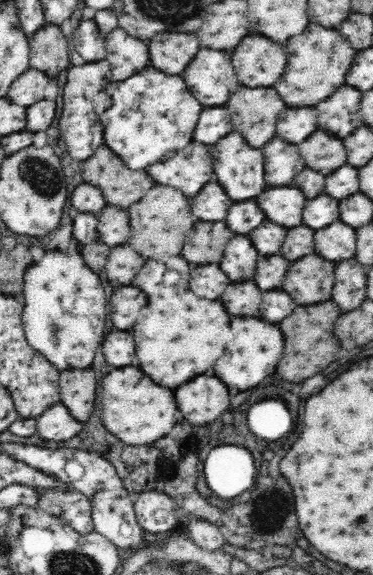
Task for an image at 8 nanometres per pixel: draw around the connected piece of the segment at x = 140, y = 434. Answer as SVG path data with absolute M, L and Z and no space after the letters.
M120 367L108 373L102 381L102 423L112 431L123 443L128 443L128 447L140 447L140 445L150 445L156 439L164 437L170 433L170 429L176 425L176 403L174 403L174 393L166 387L156 385L146 377L136 367Z

